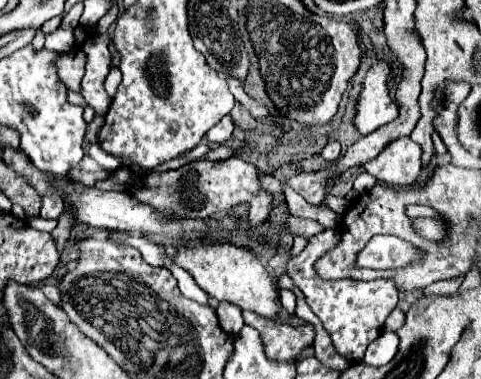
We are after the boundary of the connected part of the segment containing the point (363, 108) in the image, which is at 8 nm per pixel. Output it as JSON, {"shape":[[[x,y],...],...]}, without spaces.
{"shape":[[[377,61],[371,65],[363,78],[363,90],[357,100],[353,124],[361,136],[375,132],[379,126],[393,122],[399,116],[399,106],[389,98],[387,76],[390,67]]]}

